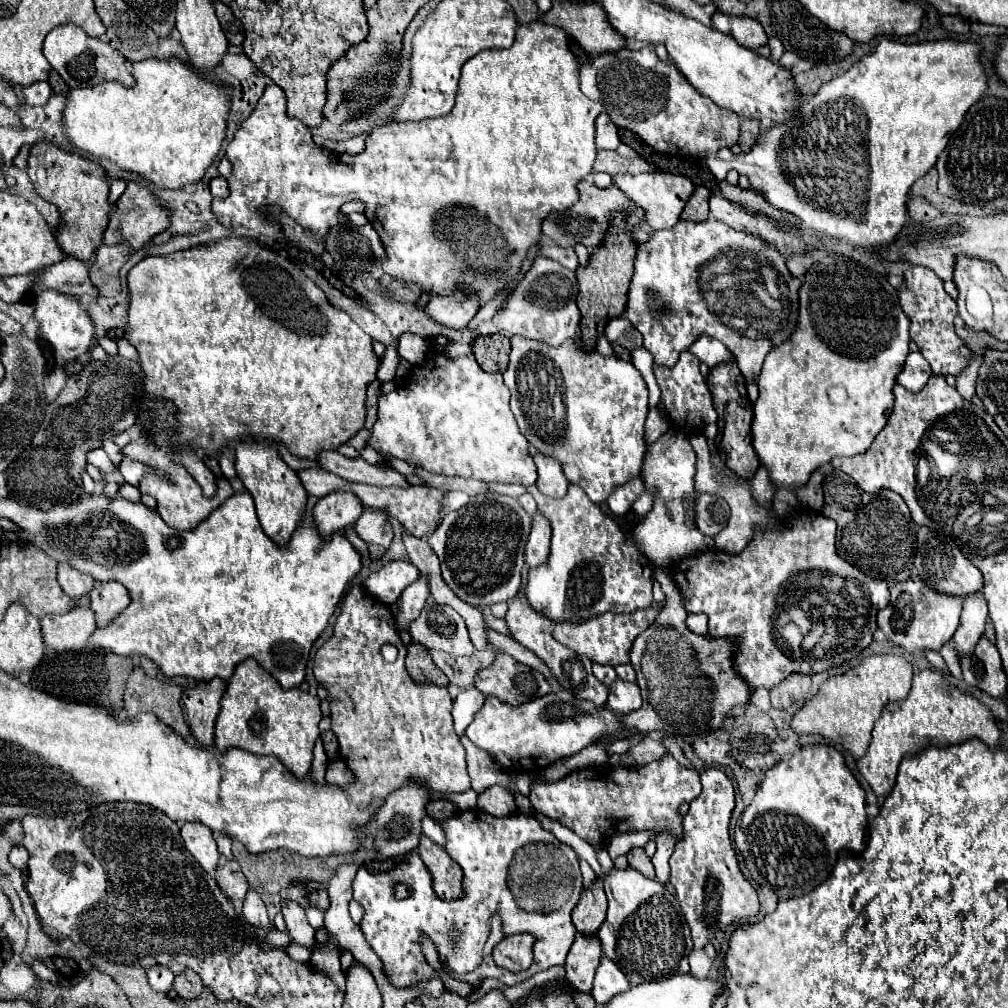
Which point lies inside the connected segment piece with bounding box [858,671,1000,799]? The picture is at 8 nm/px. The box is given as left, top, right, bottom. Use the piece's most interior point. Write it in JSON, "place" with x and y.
{"place":[933,710]}

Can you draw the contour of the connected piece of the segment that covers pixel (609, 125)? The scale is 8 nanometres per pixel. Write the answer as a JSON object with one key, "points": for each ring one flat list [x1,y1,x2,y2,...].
{"points":[[600,113,596,119,596,147,598,149,618,149,620,133,618,127,610,121,606,113]]}

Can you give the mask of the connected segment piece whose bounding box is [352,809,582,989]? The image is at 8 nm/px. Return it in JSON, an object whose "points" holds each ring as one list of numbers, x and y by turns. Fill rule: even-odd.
{"points":[[472,809,472,811,458,813,450,819,444,819,444,821,440,821,440,825,446,835,444,849,448,853,452,853,454,861,460,861,460,867,466,873,466,897,464,899,458,899,458,901,436,899,432,895,432,885,424,883,426,875,424,875,422,859,414,853,408,853,398,865,394,865,388,871,370,873,368,869,360,867,356,873,356,879,352,885,354,899,366,911,360,921,360,929,366,937,366,941,370,943,370,947,374,949,374,953,380,957,388,981,400,989,400,987,410,987,414,981,424,981,424,979,428,981,434,977,434,967,428,967,428,961,420,949,422,937,428,937,436,945,442,963,448,969,452,969,456,975,474,971,484,959,484,945,486,945,488,937,492,935,494,923,502,925,502,935,506,935,506,937,518,935,518,933,530,933,536,937,536,961,534,961,532,969,528,969,522,975,514,975,514,973,506,971,506,981,504,981,506,985,524,983,534,973,542,973,552,965,564,965,566,955,568,955,568,951,574,943,574,937,576,937,576,929,574,929,570,915,582,895,582,875,580,875,576,851,570,845,560,843,550,831,546,831,540,825,538,819,522,815,522,813,512,813,508,817,498,819,498,817,492,817,480,809],[400,881,408,883,414,889,412,897,408,897,404,901,398,901,392,897,394,885]]}

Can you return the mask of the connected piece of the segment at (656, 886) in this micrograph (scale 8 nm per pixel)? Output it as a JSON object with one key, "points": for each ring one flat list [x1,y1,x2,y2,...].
{"points":[[612,869,604,879,604,891,608,897,608,913,598,931,598,939,604,955,626,973,630,985,658,981,668,973,690,973,688,953,692,949,692,937,674,889,658,881,648,881,634,869]]}

